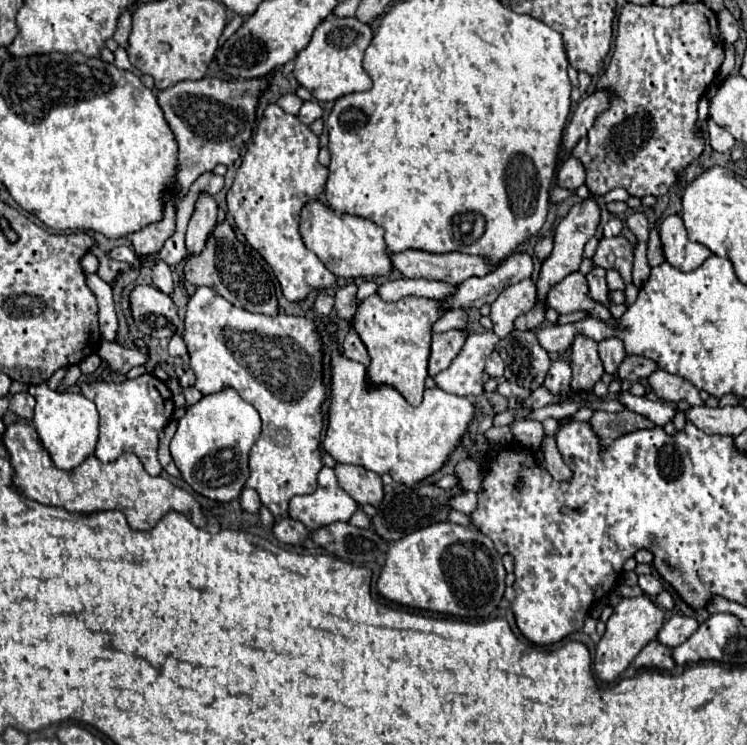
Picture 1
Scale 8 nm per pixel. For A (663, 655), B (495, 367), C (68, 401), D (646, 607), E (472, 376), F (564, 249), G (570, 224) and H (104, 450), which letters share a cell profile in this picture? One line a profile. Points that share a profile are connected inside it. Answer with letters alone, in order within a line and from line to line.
A
B
C
D
E
F G
H

